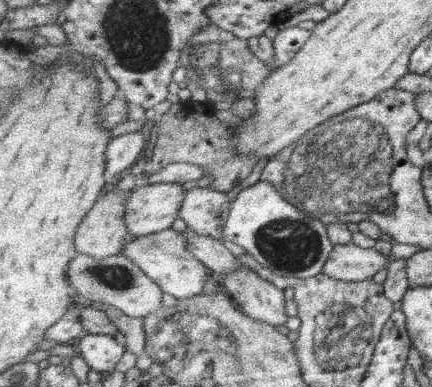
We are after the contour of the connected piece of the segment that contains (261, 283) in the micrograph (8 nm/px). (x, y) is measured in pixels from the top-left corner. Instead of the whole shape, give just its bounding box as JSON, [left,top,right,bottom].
[217,269,288,326]

